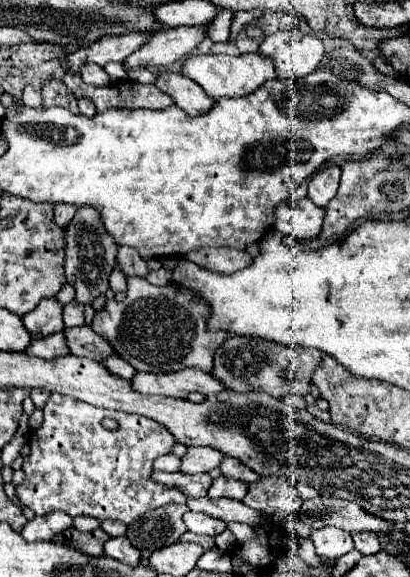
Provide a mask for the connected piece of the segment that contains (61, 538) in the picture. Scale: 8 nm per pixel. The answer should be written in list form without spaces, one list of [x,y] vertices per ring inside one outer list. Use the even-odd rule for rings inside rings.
[[[68,528],[62,534],[56,534],[52,540],[54,542],[70,542],[72,546],[78,546],[78,550],[82,550],[84,554],[100,556],[102,548],[104,548],[104,542],[108,538],[110,536],[102,528],[96,528],[92,532],[80,532],[76,528]]]

